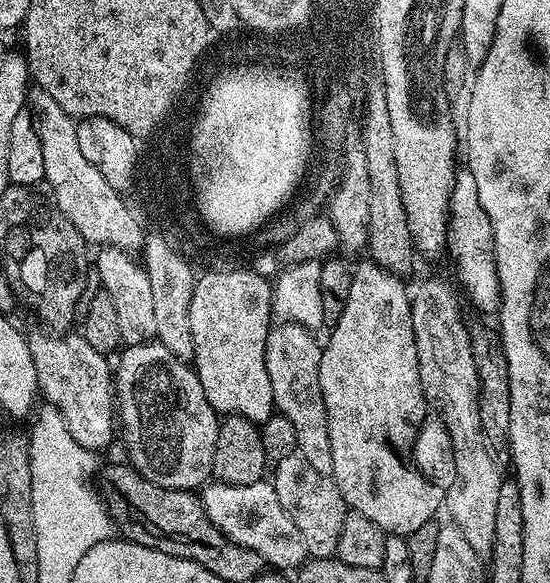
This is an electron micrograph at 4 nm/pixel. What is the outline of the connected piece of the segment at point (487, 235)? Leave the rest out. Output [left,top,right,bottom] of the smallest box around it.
[448,171,500,314]

